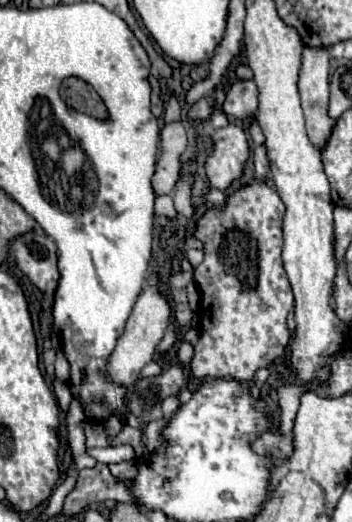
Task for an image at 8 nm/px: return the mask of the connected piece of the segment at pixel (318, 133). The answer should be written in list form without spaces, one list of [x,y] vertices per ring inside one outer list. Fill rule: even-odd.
[[[304,46],[298,90],[306,118],[306,132],[310,142],[318,150],[324,148],[334,128],[334,120],[328,116],[328,94],[330,94],[328,74],[330,74],[328,50]]]

